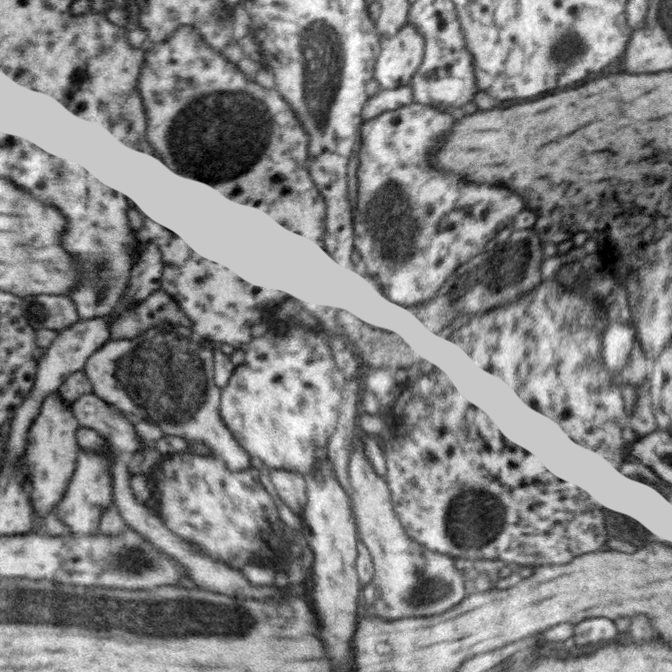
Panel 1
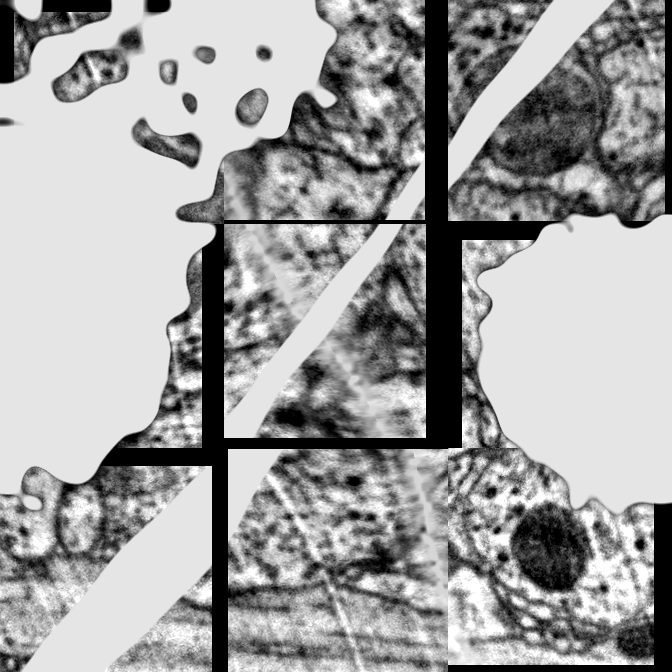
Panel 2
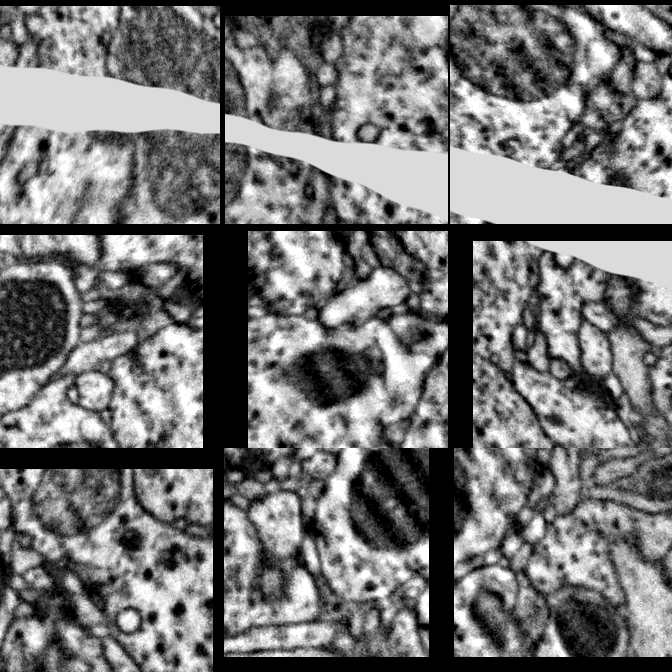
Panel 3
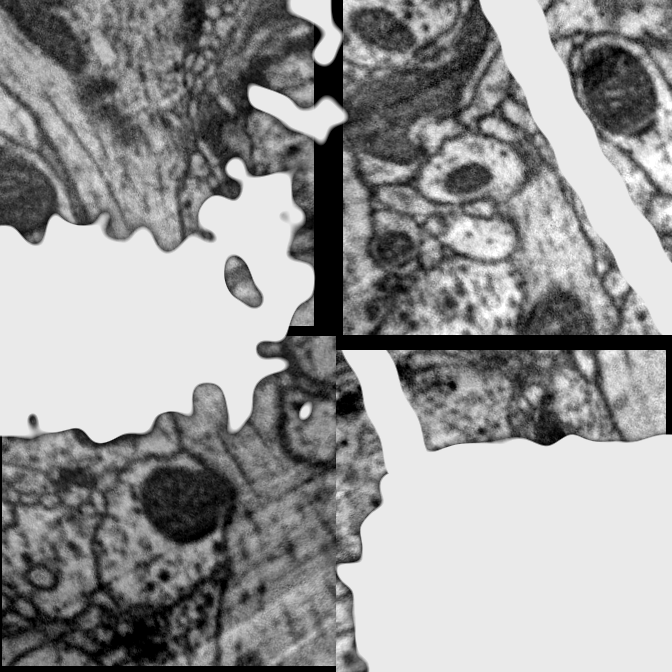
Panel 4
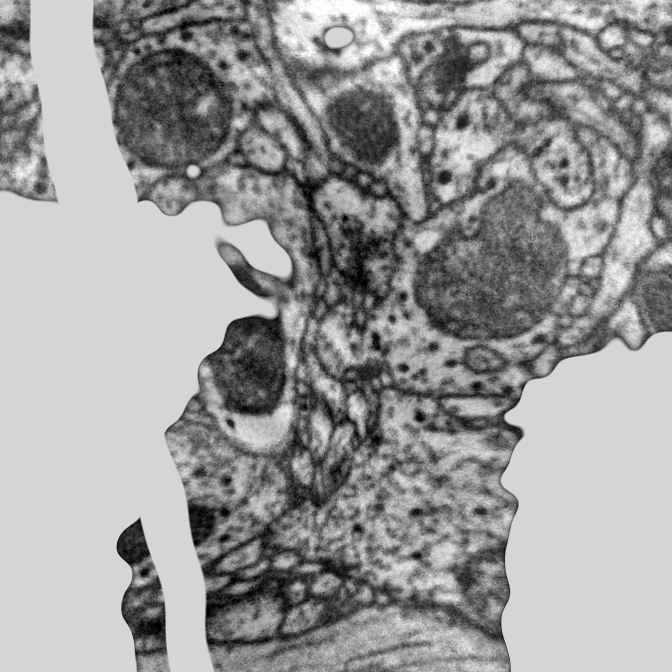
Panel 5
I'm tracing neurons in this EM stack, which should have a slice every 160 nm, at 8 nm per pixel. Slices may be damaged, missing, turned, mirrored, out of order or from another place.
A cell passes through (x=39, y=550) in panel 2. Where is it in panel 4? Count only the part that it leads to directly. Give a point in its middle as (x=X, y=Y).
(x=483, y=239)

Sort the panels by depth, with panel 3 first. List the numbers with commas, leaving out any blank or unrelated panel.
3, 5, 2, 1, 4

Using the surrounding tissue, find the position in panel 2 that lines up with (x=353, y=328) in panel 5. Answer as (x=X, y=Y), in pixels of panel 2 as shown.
(x=360, y=338)

